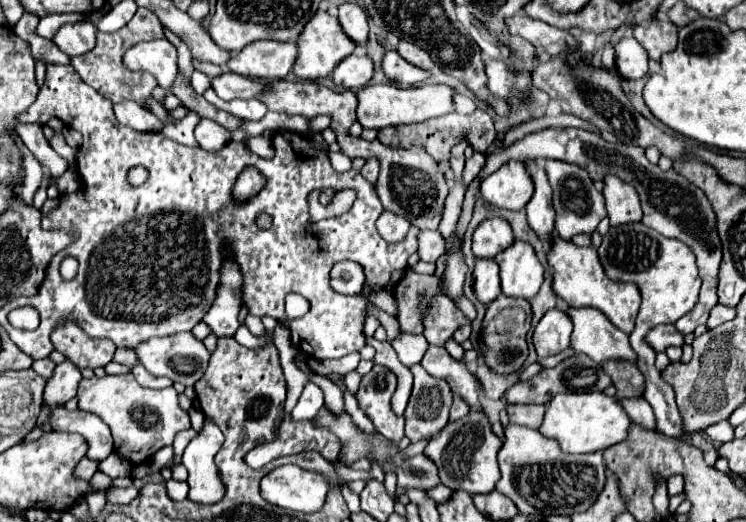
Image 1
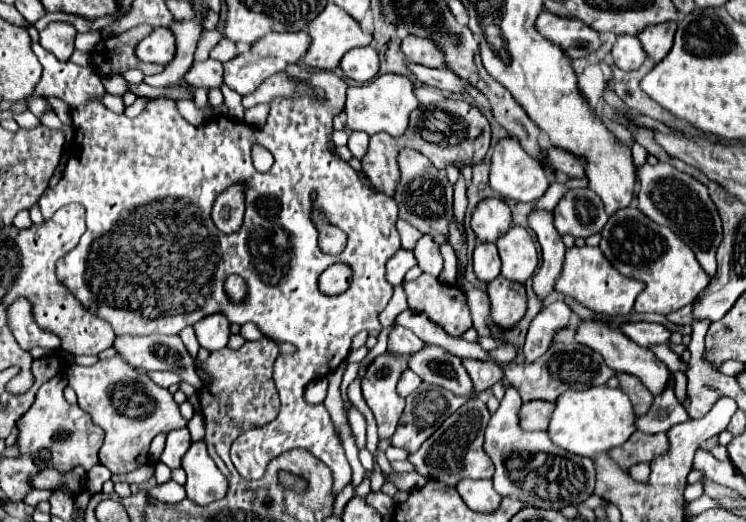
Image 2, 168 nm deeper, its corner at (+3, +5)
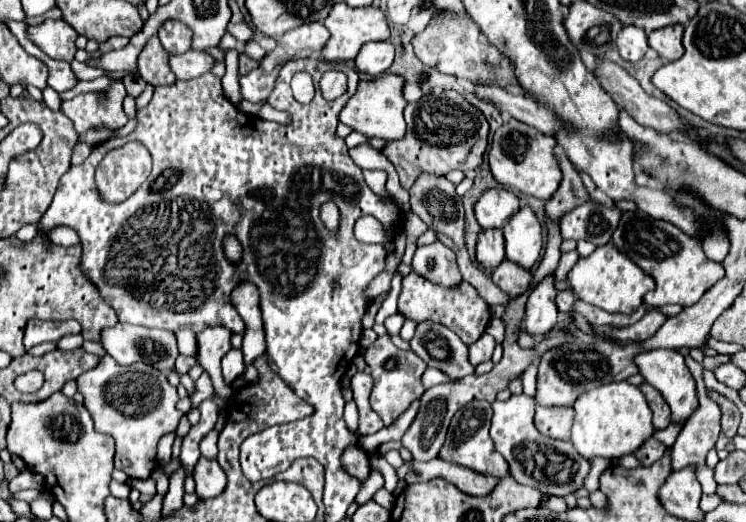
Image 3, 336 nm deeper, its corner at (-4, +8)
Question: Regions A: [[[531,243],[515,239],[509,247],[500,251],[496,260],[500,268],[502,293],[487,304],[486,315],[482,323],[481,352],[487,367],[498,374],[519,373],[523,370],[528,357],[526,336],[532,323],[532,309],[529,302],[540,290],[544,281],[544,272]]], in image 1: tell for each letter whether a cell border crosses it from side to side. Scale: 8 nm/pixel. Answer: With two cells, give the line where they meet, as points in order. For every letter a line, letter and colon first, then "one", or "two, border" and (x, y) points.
A: two, border (502, 293), (520, 296), (528, 300)

